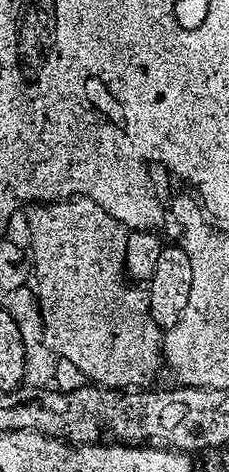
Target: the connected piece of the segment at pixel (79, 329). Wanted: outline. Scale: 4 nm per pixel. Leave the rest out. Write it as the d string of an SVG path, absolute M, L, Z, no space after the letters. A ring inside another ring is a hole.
M79 196L68 200L55 200L53 202L42 202L30 212L30 246L28 245L29 255L32 257L32 276L36 283L36 293L38 304L42 312L43 320L43 338L46 346L55 353L59 358L68 359L74 362L86 375L87 381L93 382L95 385L103 388L121 389L122 384L126 380L126 376L131 380L131 385L138 386L145 376L150 376L157 370L158 364L163 363L162 355L162 338L163 333L158 327L158 323L150 317L150 302L144 295L141 287L132 286L131 281L126 275L126 262L124 260L124 248L126 246L126 233L128 229L118 221L115 216L108 214L108 210L104 210L104 206L96 206L96 202L92 202L86 196Z

